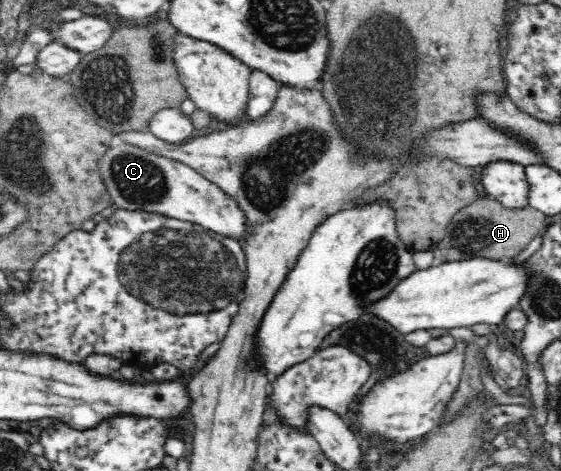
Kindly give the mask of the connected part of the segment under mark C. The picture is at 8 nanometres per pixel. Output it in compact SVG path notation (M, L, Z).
M115 141L111 149L102 158L102 161L99 162L99 169L101 169L104 183L107 185L111 202L121 209L142 210L180 221L187 221L203 227L205 230L213 231L242 243L251 235L246 214L241 210L241 206L237 204L237 201L197 171L177 161L159 157L155 153L141 151L137 147L127 146L126 143L121 141Z

